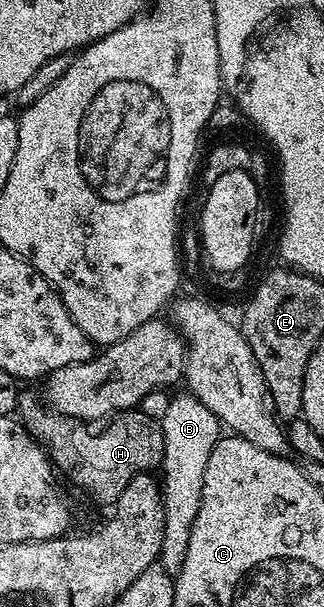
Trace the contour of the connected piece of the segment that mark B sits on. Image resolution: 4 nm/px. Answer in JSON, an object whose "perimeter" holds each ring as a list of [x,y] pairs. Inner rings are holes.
{"perimeter":[[[192,394],[174,395],[169,401],[169,409],[160,421],[165,439],[165,459],[162,469],[162,496],[164,498],[164,538],[159,562],[173,574],[181,568],[190,541],[191,528],[202,502],[203,474],[207,471],[207,458],[215,450],[223,435],[223,425]],[[164,476],[165,478],[164,478]]]}

